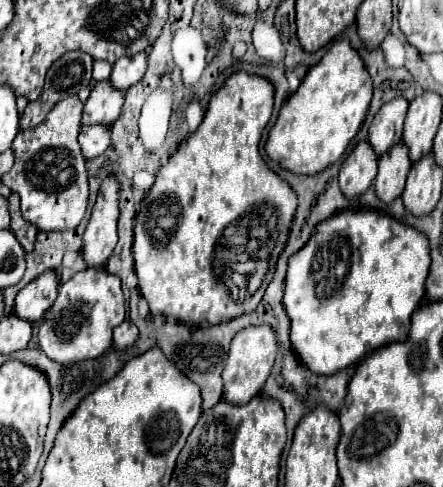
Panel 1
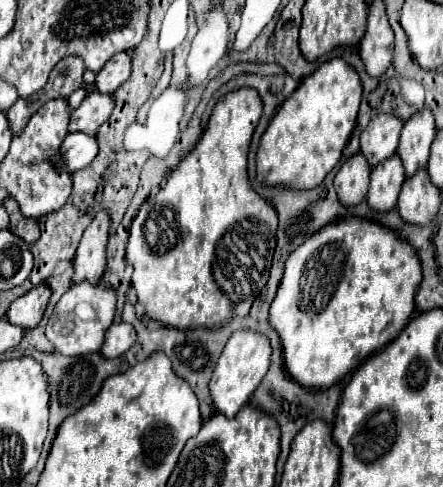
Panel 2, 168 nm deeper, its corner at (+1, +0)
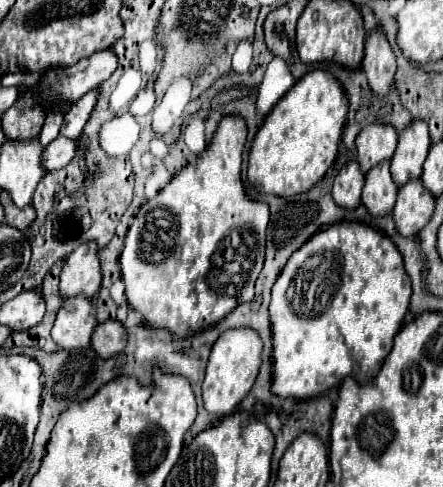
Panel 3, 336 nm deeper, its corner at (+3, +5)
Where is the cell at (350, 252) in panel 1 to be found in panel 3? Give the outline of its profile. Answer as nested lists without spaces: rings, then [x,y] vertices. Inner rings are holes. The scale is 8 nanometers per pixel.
[[[337,222],[319,230],[291,254],[271,292],[273,332],[273,392],[283,398],[307,400],[339,386],[345,376],[367,382],[393,348],[393,336],[409,308],[411,280],[397,246],[381,230],[361,222]]]

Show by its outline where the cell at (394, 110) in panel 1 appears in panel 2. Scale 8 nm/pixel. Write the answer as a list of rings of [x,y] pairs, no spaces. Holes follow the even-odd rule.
[[[379,113],[361,133],[361,153],[371,167],[379,165],[397,151],[403,121],[389,113]]]

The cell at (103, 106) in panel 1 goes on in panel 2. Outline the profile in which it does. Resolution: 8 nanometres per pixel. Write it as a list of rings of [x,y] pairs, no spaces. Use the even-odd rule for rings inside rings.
[[[91,91],[83,103],[71,113],[69,119],[69,131],[71,133],[87,133],[95,135],[97,129],[109,119],[111,111],[115,107],[115,101],[111,95],[103,95],[99,91]]]

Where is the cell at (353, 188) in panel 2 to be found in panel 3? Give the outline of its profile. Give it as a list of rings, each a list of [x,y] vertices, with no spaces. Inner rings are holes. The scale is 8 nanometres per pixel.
[[[357,160],[347,162],[335,176],[335,184],[333,184],[333,200],[337,202],[337,206],[347,210],[357,208],[361,202],[363,184],[365,184],[365,176],[359,170],[359,162]]]

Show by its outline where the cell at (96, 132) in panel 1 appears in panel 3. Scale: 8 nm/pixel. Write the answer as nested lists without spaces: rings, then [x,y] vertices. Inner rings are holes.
[[[57,136],[51,144],[45,146],[41,162],[45,166],[45,170],[53,172],[53,170],[61,170],[65,168],[77,154],[77,142],[65,136]]]

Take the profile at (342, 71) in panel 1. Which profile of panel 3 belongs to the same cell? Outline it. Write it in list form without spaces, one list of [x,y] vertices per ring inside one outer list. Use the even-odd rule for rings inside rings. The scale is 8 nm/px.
[[[321,68],[307,72],[261,124],[249,152],[249,182],[263,194],[295,196],[307,192],[337,158],[347,110],[347,94],[331,72]]]

